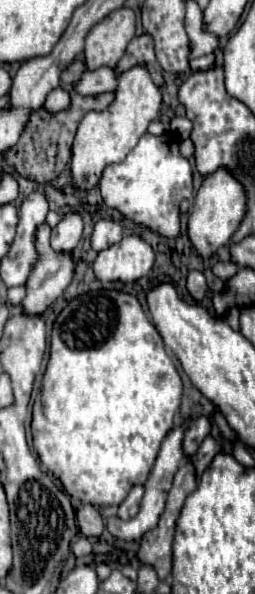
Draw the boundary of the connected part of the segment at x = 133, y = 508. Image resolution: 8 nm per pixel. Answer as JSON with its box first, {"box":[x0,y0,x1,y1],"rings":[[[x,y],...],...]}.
{"box":[117,485,143,519],"rings":[[[135,485],[135,487],[129,491],[127,499],[119,505],[119,513],[117,513],[117,515],[119,515],[121,519],[133,519],[133,517],[137,515],[137,511],[139,511],[141,499],[143,499],[143,485]]]}

